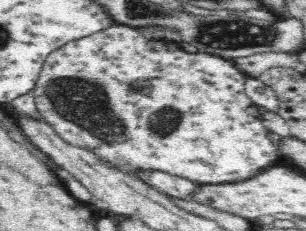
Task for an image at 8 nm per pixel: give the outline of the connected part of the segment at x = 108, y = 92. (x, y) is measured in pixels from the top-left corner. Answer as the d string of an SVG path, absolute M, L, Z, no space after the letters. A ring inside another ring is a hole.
M115 22L102 31L73 40L71 44L64 44L47 55L35 86L31 90L39 118L47 121L65 142L93 151L99 159L129 174L135 175L136 172L143 172L143 170L155 170L169 172L169 174L181 176L197 184L223 184L223 182L247 180L251 176L257 176L263 168L271 166L279 158L279 152L267 138L268 130L263 126L260 108L253 104L244 91L246 75L235 68L231 60L223 60L223 57L212 54L201 54L201 51L198 51L199 54L189 54L189 52L183 52L180 46L176 44L173 46L173 44L175 44L173 41L165 39L145 39L135 30L135 27Z

